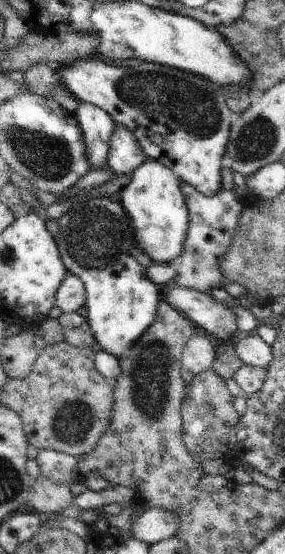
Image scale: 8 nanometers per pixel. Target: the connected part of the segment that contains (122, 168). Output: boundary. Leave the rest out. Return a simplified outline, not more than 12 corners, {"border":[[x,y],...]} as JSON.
{"border":[[115,123],[106,169],[134,172],[148,159],[127,126]]}

